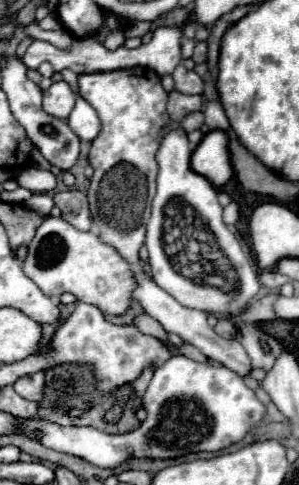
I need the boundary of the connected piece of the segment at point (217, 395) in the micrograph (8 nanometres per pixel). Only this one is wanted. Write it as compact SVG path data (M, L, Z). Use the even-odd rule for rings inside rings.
M172 356L160 366L142 396L148 418L142 426L124 436L102 434L84 426L58 426L42 418L18 420L18 436L38 440L42 446L68 452L100 468L116 468L128 458L176 458L190 452L216 452L244 438L244 434L266 414L266 406L246 388L242 378L220 364L200 364L186 356Z

